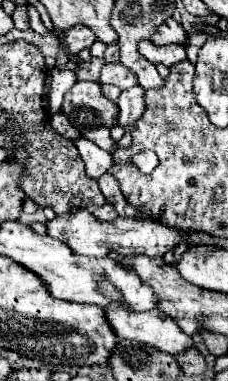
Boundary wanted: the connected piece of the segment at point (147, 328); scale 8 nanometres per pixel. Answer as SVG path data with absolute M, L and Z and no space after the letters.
M106 307L104 313L106 313L106 321L110 323L118 339L146 343L170 355L176 355L186 351L188 347L194 347L192 337L186 337L186 333L180 331L178 323L158 309L136 313L122 307L118 309Z

